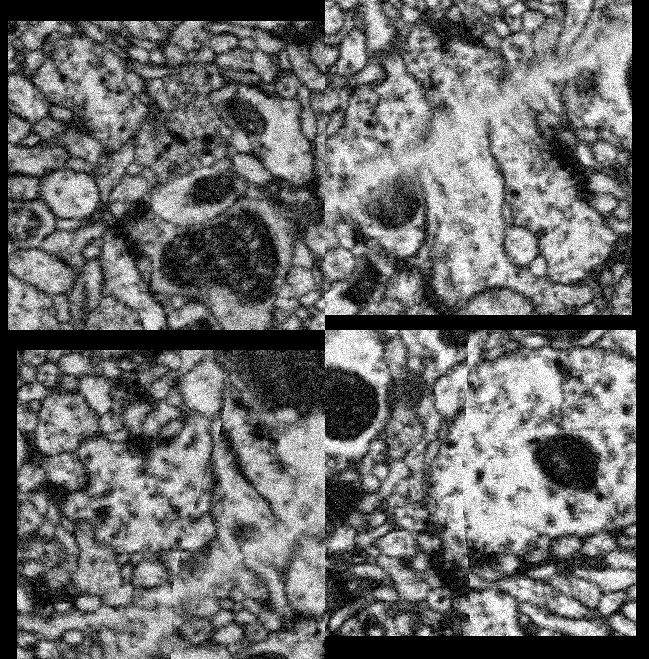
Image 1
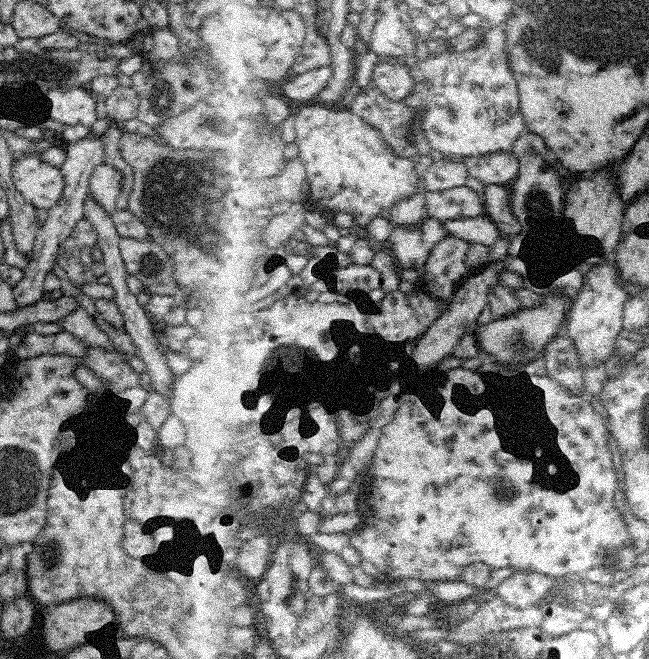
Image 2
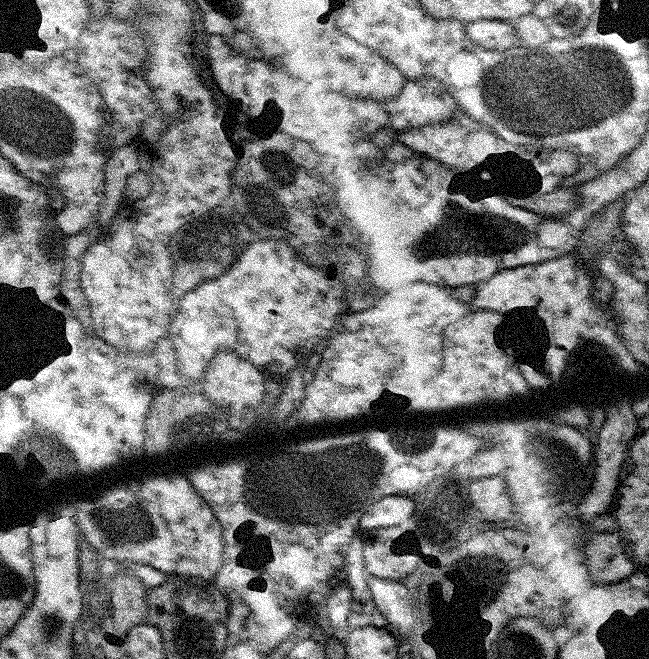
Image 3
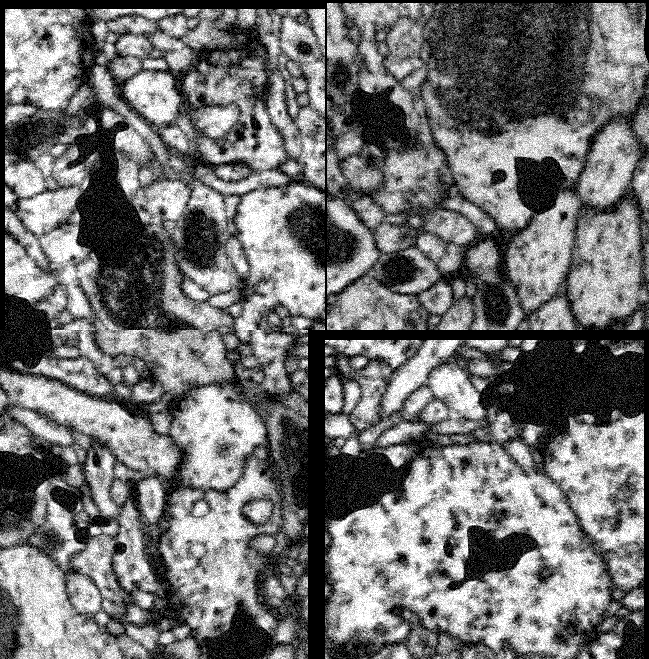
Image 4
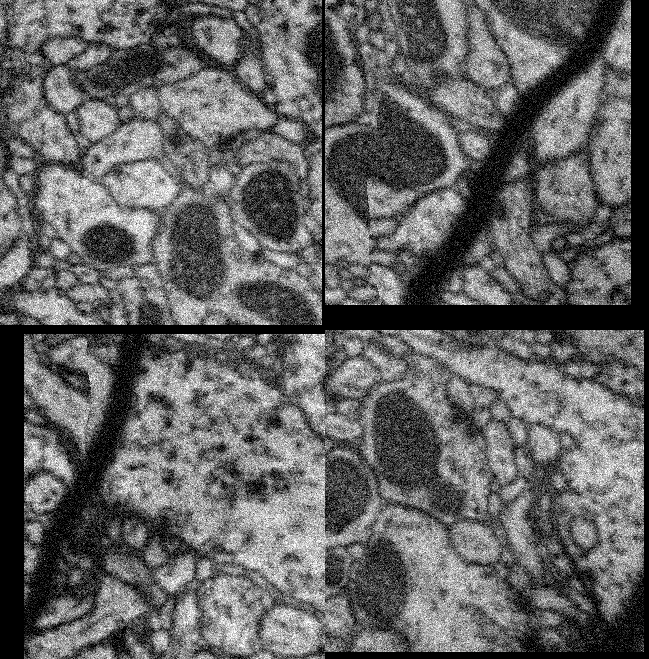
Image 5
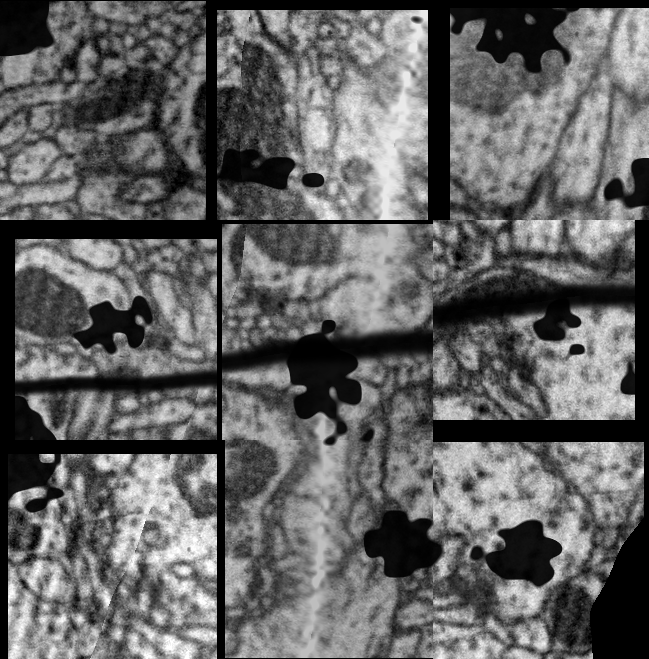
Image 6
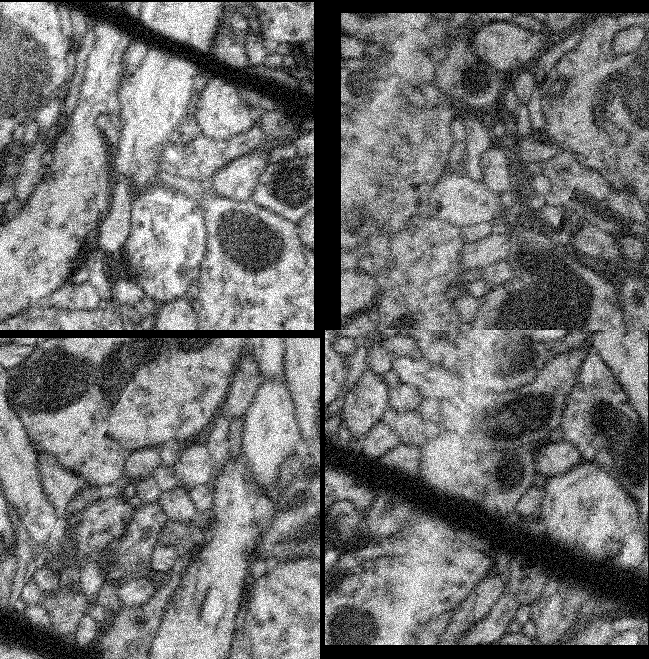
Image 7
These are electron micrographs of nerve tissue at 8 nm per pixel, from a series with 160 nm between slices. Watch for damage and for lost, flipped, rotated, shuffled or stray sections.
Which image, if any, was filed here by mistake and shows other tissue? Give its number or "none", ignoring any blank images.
3

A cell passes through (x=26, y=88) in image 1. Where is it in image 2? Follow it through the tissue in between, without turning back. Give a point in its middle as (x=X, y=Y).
(x=31, y=20)

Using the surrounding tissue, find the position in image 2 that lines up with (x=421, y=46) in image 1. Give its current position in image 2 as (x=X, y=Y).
(x=76, y=324)

